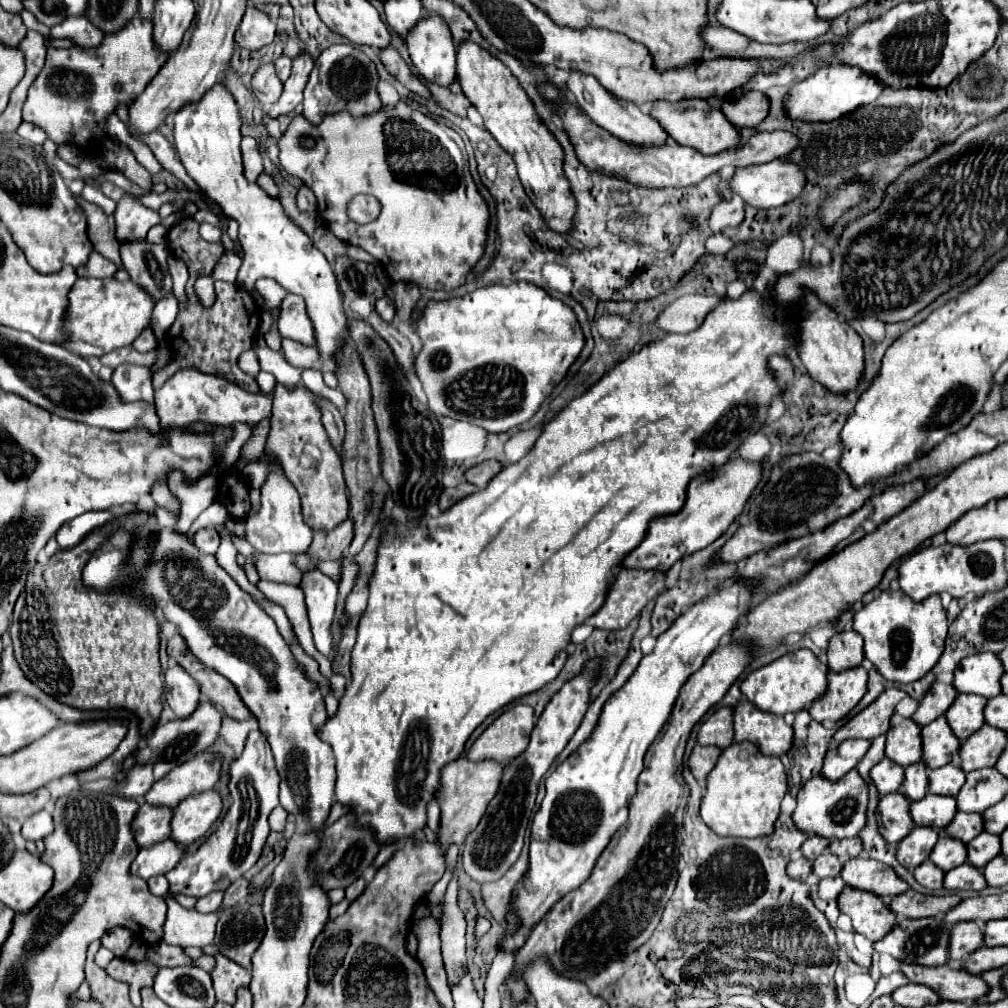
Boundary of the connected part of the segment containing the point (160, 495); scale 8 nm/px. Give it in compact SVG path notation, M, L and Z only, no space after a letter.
M156 481L156 483L152 485L150 495L152 495L152 499L156 501L156 505L160 505L160 507L166 507L166 509L170 509L170 511L178 511L178 509L180 509L178 497L176 497L176 495L168 489L168 485L164 485L162 481Z

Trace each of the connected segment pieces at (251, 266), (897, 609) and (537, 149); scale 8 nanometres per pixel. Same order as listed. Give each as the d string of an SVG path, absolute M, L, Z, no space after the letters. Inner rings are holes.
M218 81L196 103L186 103L174 113L174 139L178 157L186 173L196 185L214 199L222 211L240 223L240 243L244 245L244 261L238 271L238 285L246 291L254 289L256 279L270 277L278 281L288 293L300 295L306 301L308 315L314 325L316 349L324 359L336 359L348 335L348 319L342 309L342 297L330 263L318 251L310 237L294 225L278 199L272 199L256 183L248 183L242 175L240 155L240 111L232 93Z
M882 591L874 601L854 613L854 631L864 637L864 655L876 669L894 683L922 679L944 651L948 619L940 595L914 603L902 591Z
M462 41L460 47L456 47L456 77L464 95L482 115L486 129L492 133L498 145L512 155L522 185L526 187L534 205L544 213L548 225L560 233L566 233L576 213L576 201L572 201L568 179L562 171L564 151L536 115L516 77L506 69L506 65L502 65L500 59L492 57L474 41Z

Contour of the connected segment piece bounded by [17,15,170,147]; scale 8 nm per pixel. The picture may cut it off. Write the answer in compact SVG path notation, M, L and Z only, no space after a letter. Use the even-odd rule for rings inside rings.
M138 15L118 33L106 35L98 47L50 47L46 65L30 85L22 109L22 119L28 123L21 123L17 133L40 147L48 139L52 139L56 145L64 145L66 139L90 133L96 127L100 127L100 131L104 133L108 117L116 111L116 107L120 103L130 105L136 95L142 93L146 85L156 77L168 57L170 53L164 53L154 43L152 21Z

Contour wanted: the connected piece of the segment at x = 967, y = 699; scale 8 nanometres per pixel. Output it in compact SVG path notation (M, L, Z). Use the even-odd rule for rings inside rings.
M958 695L956 701L950 705L950 709L944 713L952 733L960 741L968 739L972 733L976 733L984 725L984 705L986 697L976 695Z

